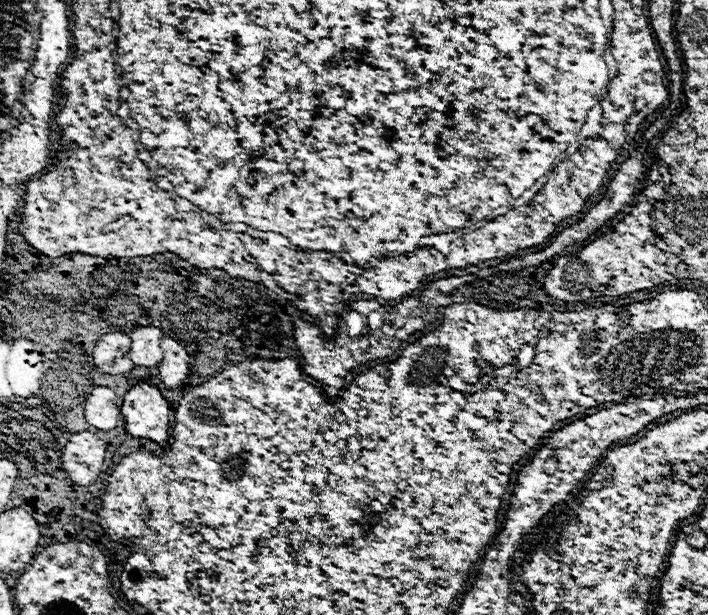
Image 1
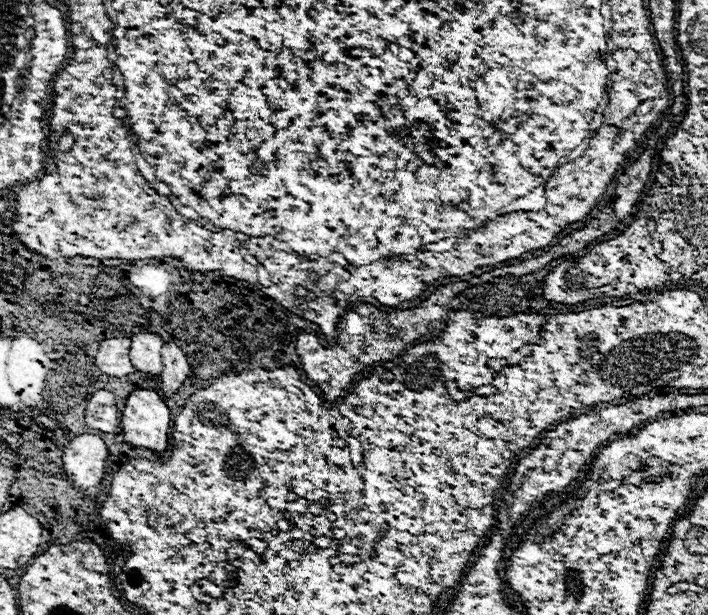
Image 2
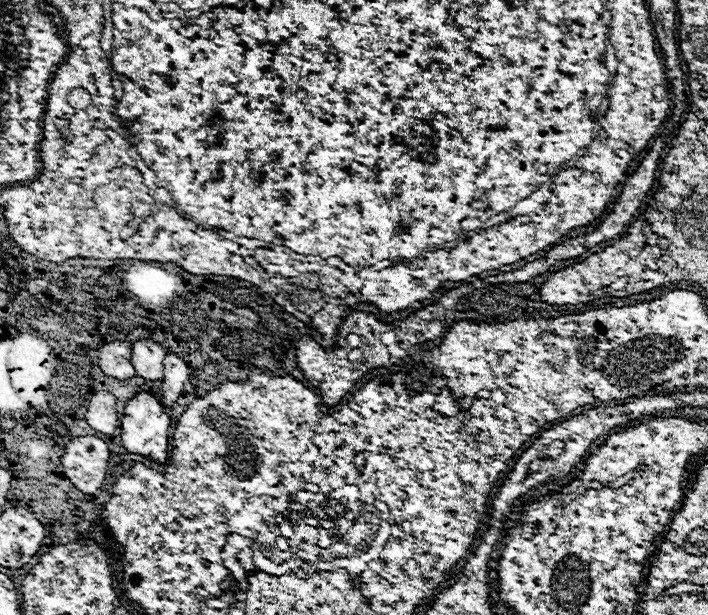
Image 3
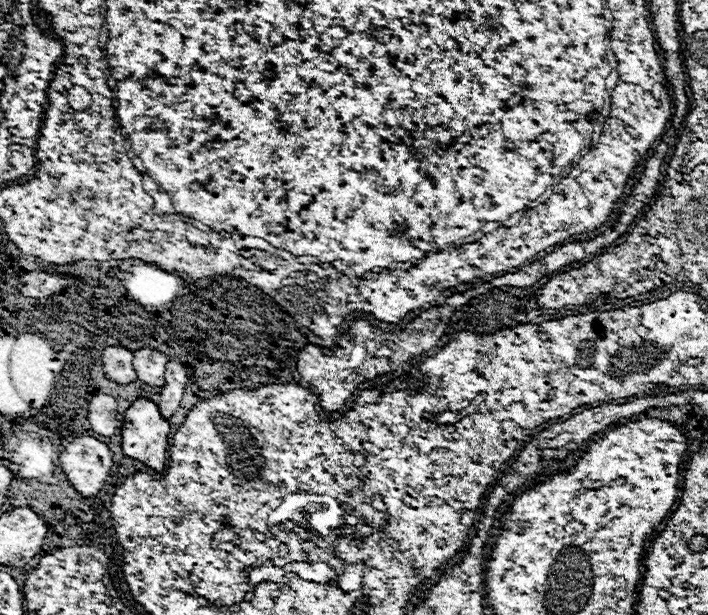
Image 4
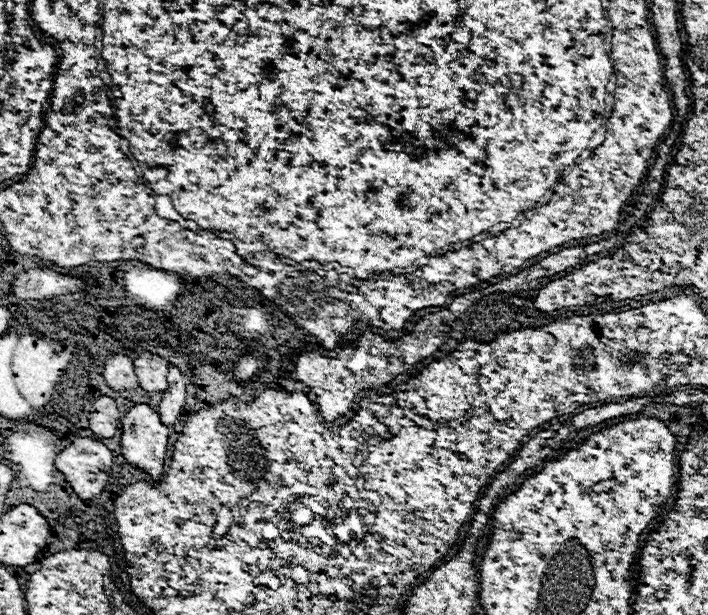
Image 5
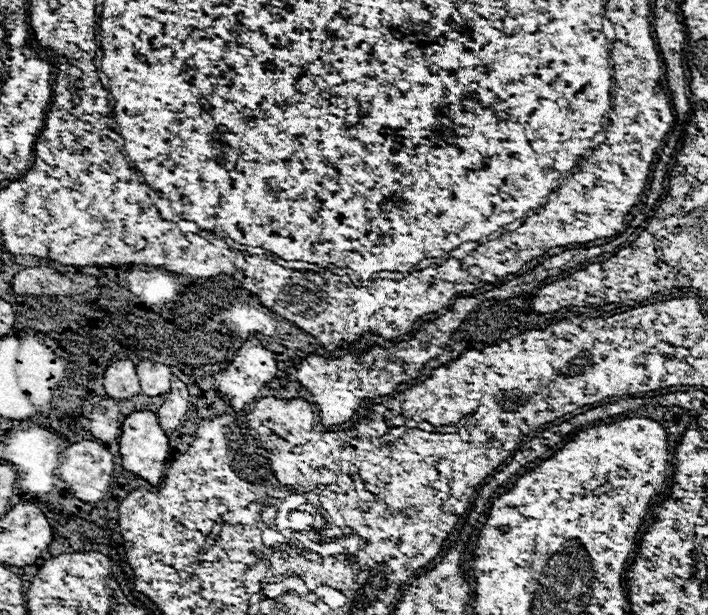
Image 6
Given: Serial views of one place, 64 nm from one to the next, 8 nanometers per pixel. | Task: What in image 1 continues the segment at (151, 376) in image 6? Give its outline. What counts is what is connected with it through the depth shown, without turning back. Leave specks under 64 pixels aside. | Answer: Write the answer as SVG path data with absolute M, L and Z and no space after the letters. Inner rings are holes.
M142 326L130 332L130 358L136 366L144 368L154 368L162 360L162 350L160 350L160 340L162 332L154 326Z

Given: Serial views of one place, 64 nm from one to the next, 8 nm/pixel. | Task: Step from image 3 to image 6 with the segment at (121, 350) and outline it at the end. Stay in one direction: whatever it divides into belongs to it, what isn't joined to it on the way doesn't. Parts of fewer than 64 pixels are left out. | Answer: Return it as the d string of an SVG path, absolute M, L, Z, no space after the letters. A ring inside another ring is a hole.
M116 360L104 372L106 396L112 400L128 400L140 394L136 366L130 360Z

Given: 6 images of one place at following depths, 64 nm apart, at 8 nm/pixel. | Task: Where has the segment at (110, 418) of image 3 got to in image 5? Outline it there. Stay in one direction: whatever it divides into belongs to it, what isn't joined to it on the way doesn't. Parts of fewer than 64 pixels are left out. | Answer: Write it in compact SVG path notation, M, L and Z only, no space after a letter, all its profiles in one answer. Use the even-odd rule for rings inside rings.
M100 396L92 404L90 430L100 438L112 438L120 430L120 412L110 396Z

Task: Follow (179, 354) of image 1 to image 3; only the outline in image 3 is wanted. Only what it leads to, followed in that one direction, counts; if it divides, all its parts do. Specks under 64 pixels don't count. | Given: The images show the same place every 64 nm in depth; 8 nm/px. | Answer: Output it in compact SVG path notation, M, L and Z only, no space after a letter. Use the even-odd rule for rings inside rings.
M168 352L164 358L164 380L162 380L162 406L166 410L182 396L184 382L190 378L190 366L176 354Z

